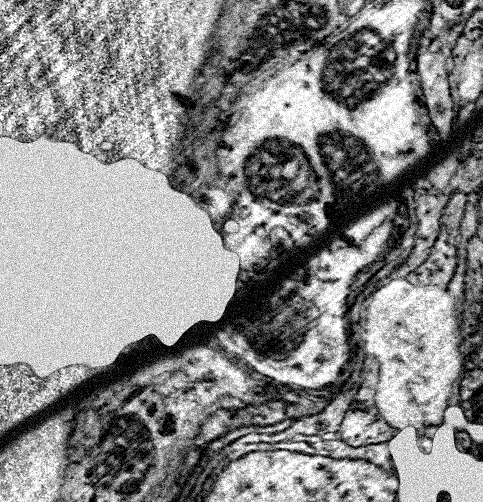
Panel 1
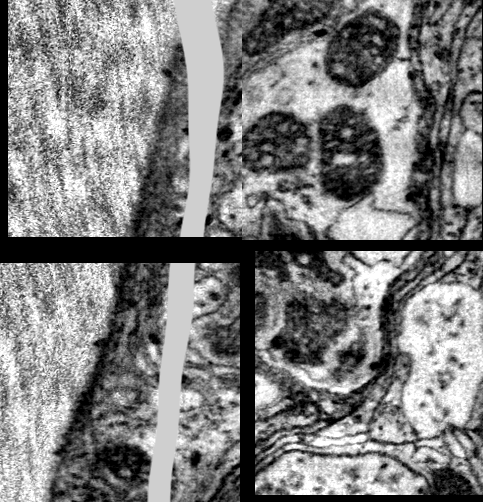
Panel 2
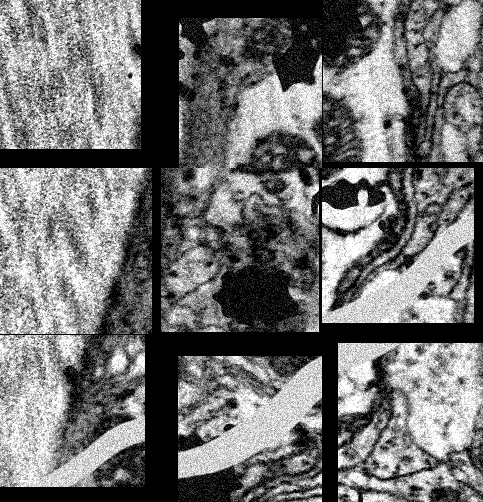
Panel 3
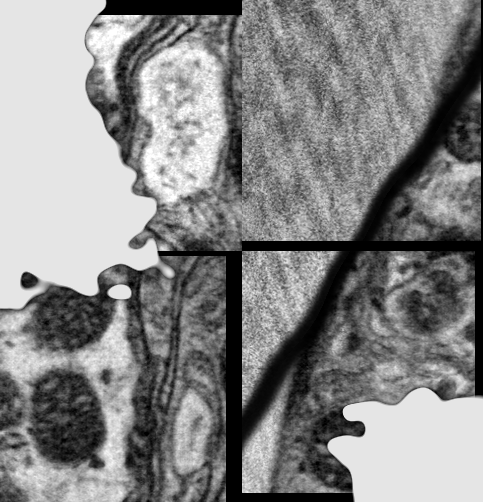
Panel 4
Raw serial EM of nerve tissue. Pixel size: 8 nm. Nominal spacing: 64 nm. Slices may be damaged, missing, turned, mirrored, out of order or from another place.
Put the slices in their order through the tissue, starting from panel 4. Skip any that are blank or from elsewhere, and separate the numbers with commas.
4, 2, 1, 3

